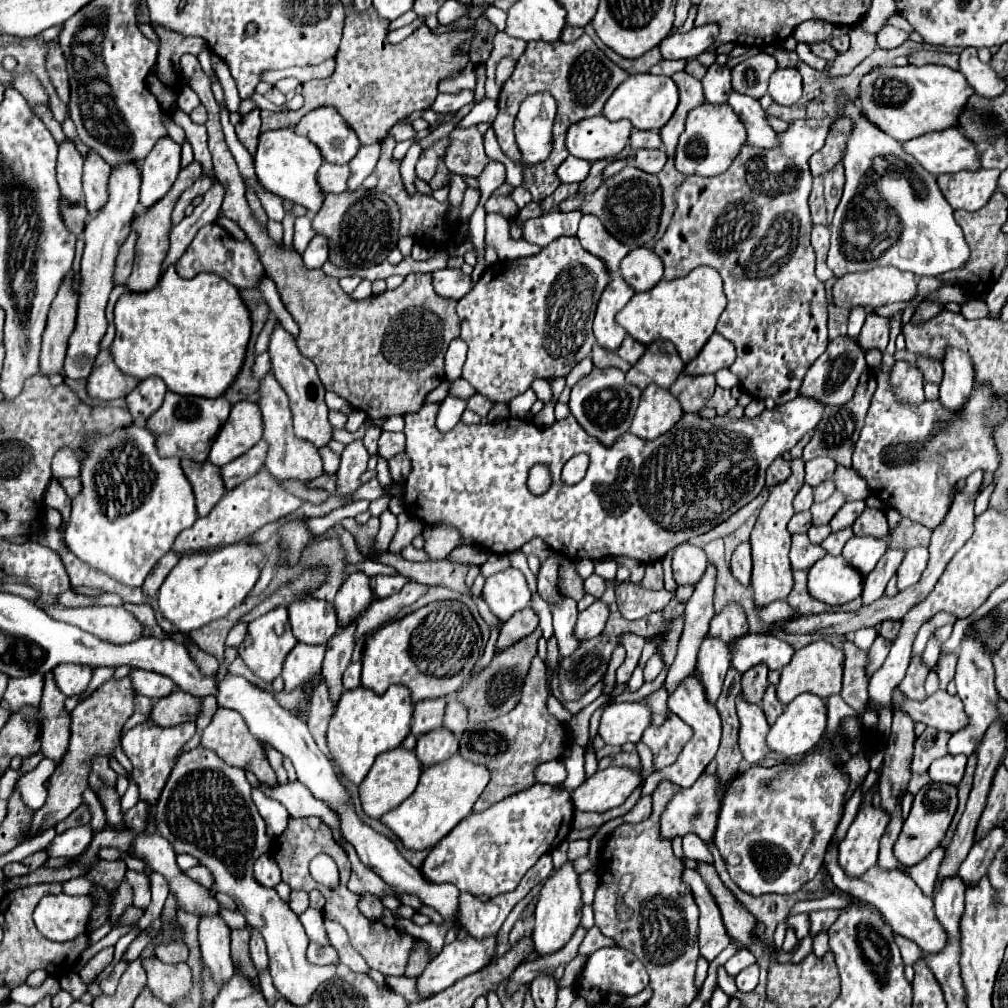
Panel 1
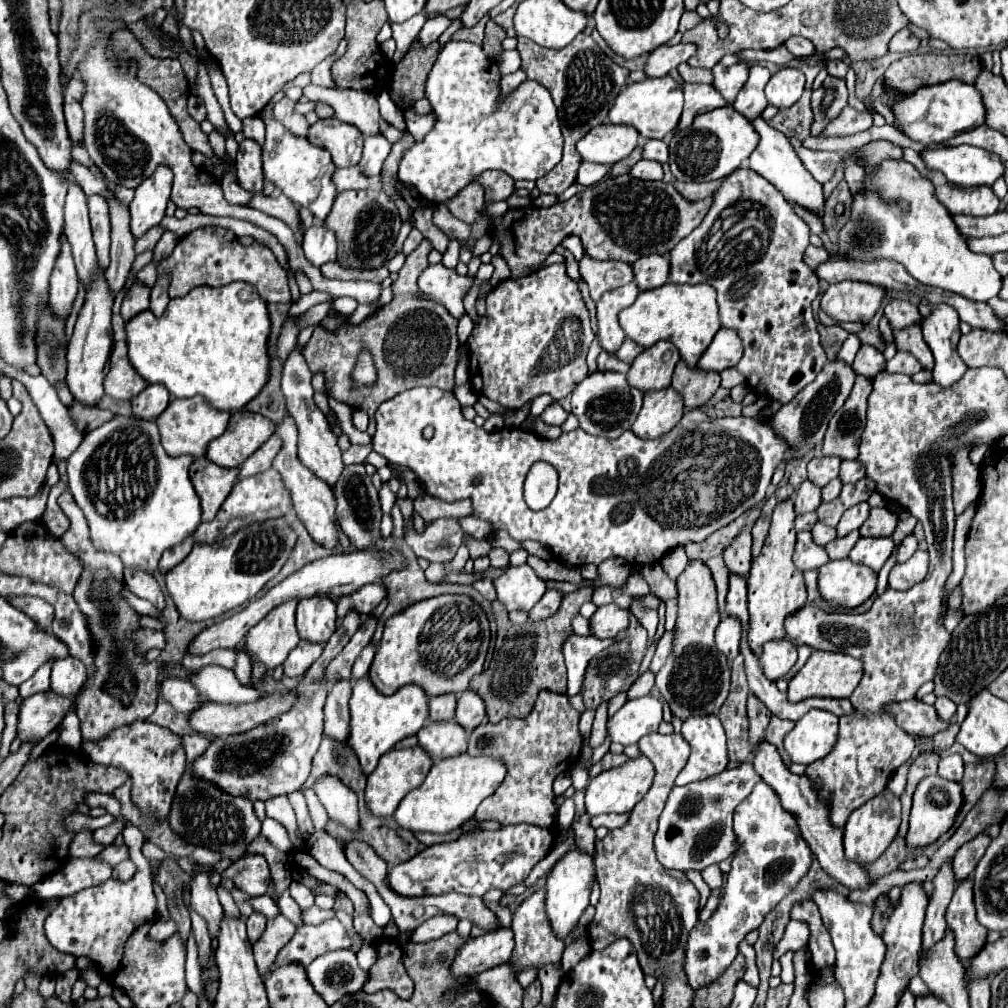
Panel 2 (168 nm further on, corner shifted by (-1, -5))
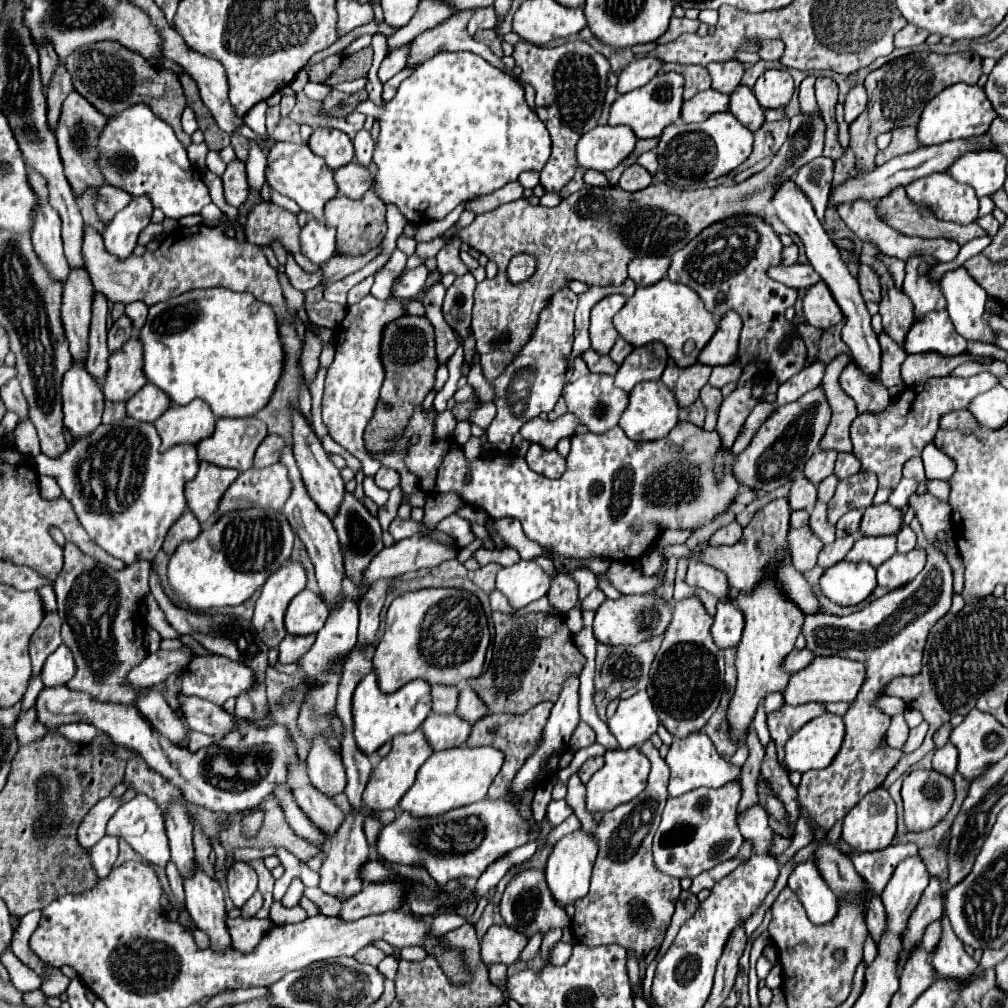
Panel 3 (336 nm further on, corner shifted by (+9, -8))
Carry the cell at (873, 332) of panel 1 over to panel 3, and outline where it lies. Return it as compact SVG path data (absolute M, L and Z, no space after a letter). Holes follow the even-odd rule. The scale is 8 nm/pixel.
M850 363L840 375L842 389L854 399L858 415L862 413L880 413L890 403L890 393L884 385L872 381L864 375L854 363Z

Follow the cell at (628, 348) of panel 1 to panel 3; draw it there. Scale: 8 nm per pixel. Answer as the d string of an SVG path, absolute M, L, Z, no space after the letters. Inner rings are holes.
M618 337L616 343L614 343L614 347L612 347L612 351L610 351L608 355L610 355L618 365L620 365L620 363L622 363L630 353L632 353L632 349L634 349L634 347L632 347L628 341L624 341L622 337Z

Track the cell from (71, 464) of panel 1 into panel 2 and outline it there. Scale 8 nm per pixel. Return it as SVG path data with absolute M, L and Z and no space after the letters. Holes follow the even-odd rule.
M8 366L8 376L18 378L28 388L28 392L34 398L34 404L38 406L42 418L50 426L52 436L56 440L54 442L56 444L54 460L58 460L58 462L68 460L84 436L74 430L74 424L68 416L68 410L60 402L60 398L56 396L56 390L52 388L52 384L44 376L30 376L26 372L16 372L12 366Z

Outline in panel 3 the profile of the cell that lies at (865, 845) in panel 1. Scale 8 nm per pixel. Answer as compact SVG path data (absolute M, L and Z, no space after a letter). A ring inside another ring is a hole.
M884 787L868 793L846 817L842 839L856 851L878 851L896 835L896 805Z

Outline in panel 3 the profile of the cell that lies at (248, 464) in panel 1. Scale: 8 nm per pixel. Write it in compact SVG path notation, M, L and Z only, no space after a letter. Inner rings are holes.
M268 435L258 451L256 451L256 457L254 457L254 467L256 469L262 469L262 467L268 467L268 465L274 465L280 461L280 455L282 455L282 449L286 447L284 439L280 435Z

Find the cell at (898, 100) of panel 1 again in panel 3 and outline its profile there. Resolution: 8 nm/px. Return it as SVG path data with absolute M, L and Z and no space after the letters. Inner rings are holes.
M954 83L946 87L936 99L932 99L922 113L922 119L918 123L918 139L922 145L938 145L954 139L966 139L974 135L982 135L992 125L992 119L996 117L996 111L992 103L988 101L986 93L978 85L966 85L966 83Z

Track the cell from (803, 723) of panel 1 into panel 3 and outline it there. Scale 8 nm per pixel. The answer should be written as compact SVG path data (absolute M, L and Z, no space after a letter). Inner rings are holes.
M824 713L808 721L786 743L786 763L792 771L806 773L832 763L842 747L844 721L840 715Z

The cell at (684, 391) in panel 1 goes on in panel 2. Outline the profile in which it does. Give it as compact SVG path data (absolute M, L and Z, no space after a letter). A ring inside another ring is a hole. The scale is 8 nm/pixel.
M680 360L676 364L674 376L672 376L672 388L684 398L686 410L700 408L720 388L720 374L718 372L702 372L698 368L688 368Z

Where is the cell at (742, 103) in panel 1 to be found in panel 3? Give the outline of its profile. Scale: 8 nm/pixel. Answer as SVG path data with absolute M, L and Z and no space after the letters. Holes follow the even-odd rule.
M794 181L784 183L782 187L778 187L774 199L772 199L772 207L776 209L776 215L780 217L780 221L792 231L796 233L804 247L806 247L806 257L810 261L810 265L814 267L814 271L818 275L822 275L822 281L828 285L834 301L838 303L842 315L844 315L844 327L842 327L842 341L848 345L852 361L860 367L860 371L864 371L866 375L880 379L878 371L880 371L880 345L878 345L878 335L874 333L872 325L870 325L870 313L866 309L866 303L860 295L858 289L858 281L850 275L846 263L840 257L840 249L834 245L834 241L830 239L830 235L822 229L818 217L814 215L814 209L808 201L808 197L796 187Z

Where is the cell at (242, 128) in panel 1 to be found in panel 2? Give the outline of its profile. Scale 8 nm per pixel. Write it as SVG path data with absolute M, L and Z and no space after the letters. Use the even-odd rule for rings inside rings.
M244 138L240 144L240 152L236 158L238 184L250 192L262 192L264 174L262 174L262 148L256 140Z

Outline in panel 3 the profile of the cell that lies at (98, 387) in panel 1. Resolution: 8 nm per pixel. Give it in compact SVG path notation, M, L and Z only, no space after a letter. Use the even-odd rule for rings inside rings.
M132 335L120 351L110 355L104 397L110 401L128 401L148 381L142 371L142 347L138 335Z

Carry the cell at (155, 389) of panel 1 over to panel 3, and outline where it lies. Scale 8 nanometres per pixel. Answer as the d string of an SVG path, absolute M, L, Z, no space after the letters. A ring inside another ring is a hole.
M144 385L136 395L128 399L128 417L138 421L156 421L170 407L170 399L156 385Z

